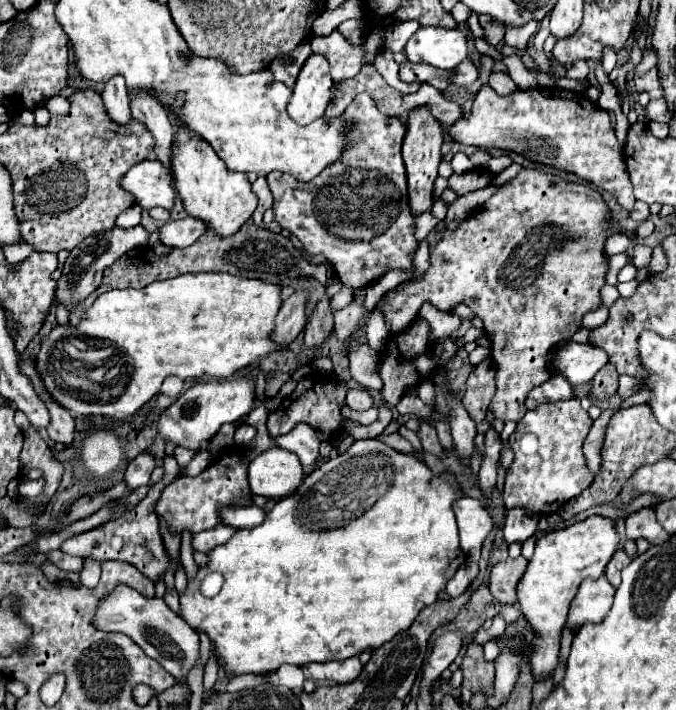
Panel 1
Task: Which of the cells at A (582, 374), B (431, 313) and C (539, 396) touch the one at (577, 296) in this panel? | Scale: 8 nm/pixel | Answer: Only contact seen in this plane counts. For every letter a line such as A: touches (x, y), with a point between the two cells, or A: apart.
A: touches (552, 351)
B: touches (433, 306)
C: touches (533, 389)

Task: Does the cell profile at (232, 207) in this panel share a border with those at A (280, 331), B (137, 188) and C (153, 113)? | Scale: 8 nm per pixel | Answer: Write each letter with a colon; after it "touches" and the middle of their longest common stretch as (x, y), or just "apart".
A: apart
B: touches (173, 181)
C: touches (172, 149)

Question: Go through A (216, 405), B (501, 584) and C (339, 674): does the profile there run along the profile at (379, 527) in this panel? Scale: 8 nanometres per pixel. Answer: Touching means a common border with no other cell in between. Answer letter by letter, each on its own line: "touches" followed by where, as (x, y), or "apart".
A: apart
B: apart
C: touches (340, 659)

